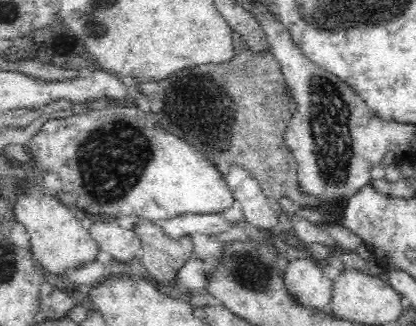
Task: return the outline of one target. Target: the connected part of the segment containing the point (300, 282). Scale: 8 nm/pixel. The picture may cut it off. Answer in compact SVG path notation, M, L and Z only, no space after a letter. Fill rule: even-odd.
M308 254L301 255L289 262L284 273L287 292L303 306L316 310L327 309L332 299L333 281L323 271L322 263Z

